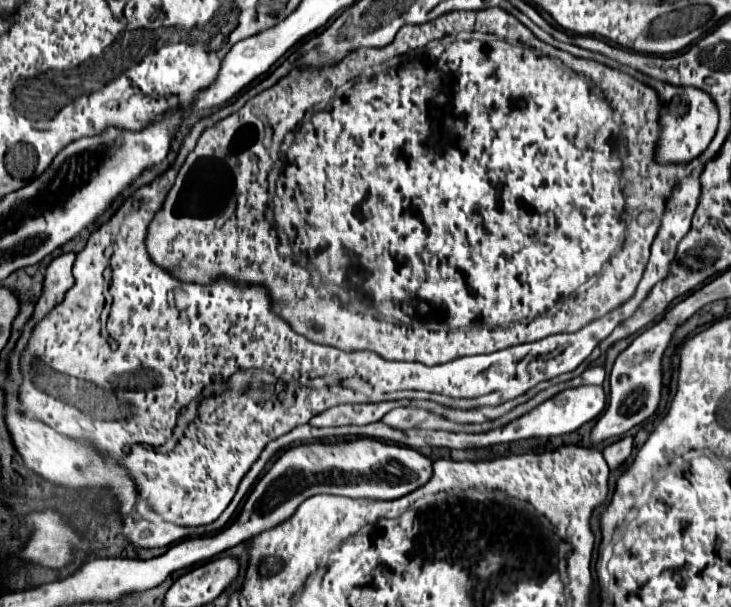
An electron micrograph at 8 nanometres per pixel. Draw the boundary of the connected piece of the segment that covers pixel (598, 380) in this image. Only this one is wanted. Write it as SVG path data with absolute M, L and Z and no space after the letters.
M590 367L582 373L582 377L586 377L586 385L602 385L606 373L602 367Z

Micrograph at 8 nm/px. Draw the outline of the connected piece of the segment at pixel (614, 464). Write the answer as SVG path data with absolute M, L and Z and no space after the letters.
M624 437L624 439L608 445L602 453L604 453L604 459L606 459L608 467L612 471L618 469L632 455L632 437Z

